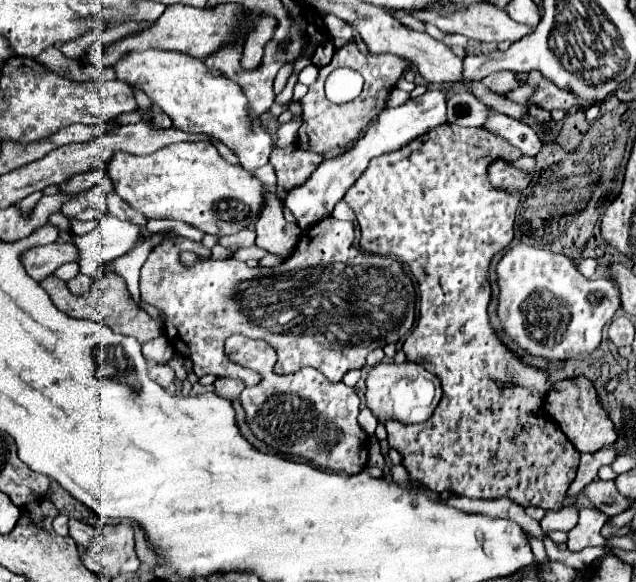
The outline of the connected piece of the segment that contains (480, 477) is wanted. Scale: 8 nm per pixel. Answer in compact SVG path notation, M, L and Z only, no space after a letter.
M442 123L430 131L426 131L424 135L416 137L412 143L404 145L398 151L380 155L376 159L372 159L366 167L366 171L360 175L360 179L348 189L348 193L344 195L344 201L352 207L352 211L356 213L356 221L360 225L360 247L368 253L376 253L376 255L386 255L386 257L396 257L404 267L408 267L412 271L412 275L418 279L418 287L420 287L420 319L416 329L408 335L408 339L404 341L402 351L406 353L406 361L412 363L420 363L428 373L436 375L442 383L442 399L440 405L436 407L436 411L432 413L432 419L426 419L424 423L416 423L416 427L408 427L404 423L396 423L396 421L386 421L386 429L388 429L388 443L390 447L394 447L400 455L402 455L402 465L406 467L410 481L414 485L414 489L422 491L422 489L430 489L432 493L440 495L444 491L452 491L454 495L464 495L464 497L472 497L472 499L500 499L500 497L508 497L514 503L528 507L542 507L546 511L558 511L564 505L570 507L576 503L574 497L568 497L568 489L570 483L576 477L576 469L578 469L578 461L580 461L580 451L576 451L576 447L566 439L564 431L550 419L546 417L544 411L544 403L546 403L546 393L550 391L552 383L548 379L548 371L546 369L536 369L530 365L524 365L522 359L512 353L502 339L496 335L494 327L490 325L490 315L488 315L488 305L492 299L492 287L490 287L490 277L488 277L488 267L490 261L496 253L500 253L512 239L514 239L514 217L516 217L516 209L520 203L520 193L508 193L504 189L492 187L488 181L488 167L502 159L506 163L514 163L516 159L522 157L522 151L516 149L514 145L506 143L502 137L494 135L492 131L484 129L484 127L458 127L458 125L450 125L450 123Z

